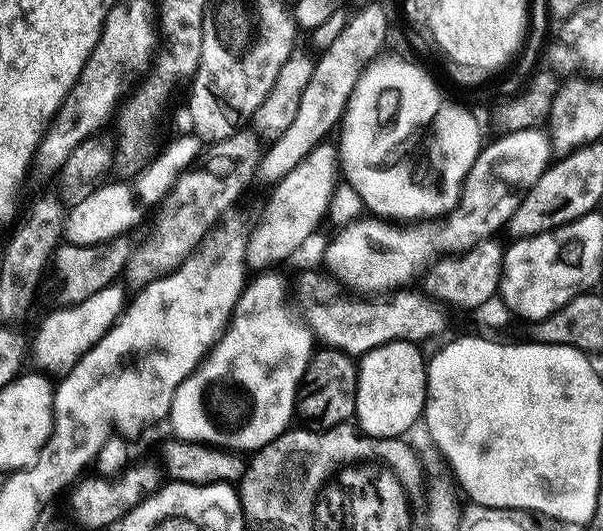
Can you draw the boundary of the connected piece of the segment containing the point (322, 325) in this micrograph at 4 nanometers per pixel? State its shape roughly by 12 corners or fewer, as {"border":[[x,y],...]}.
{"border":[[322,276],[300,281],[310,331],[362,358],[423,342],[447,309],[421,291],[377,298]]}

